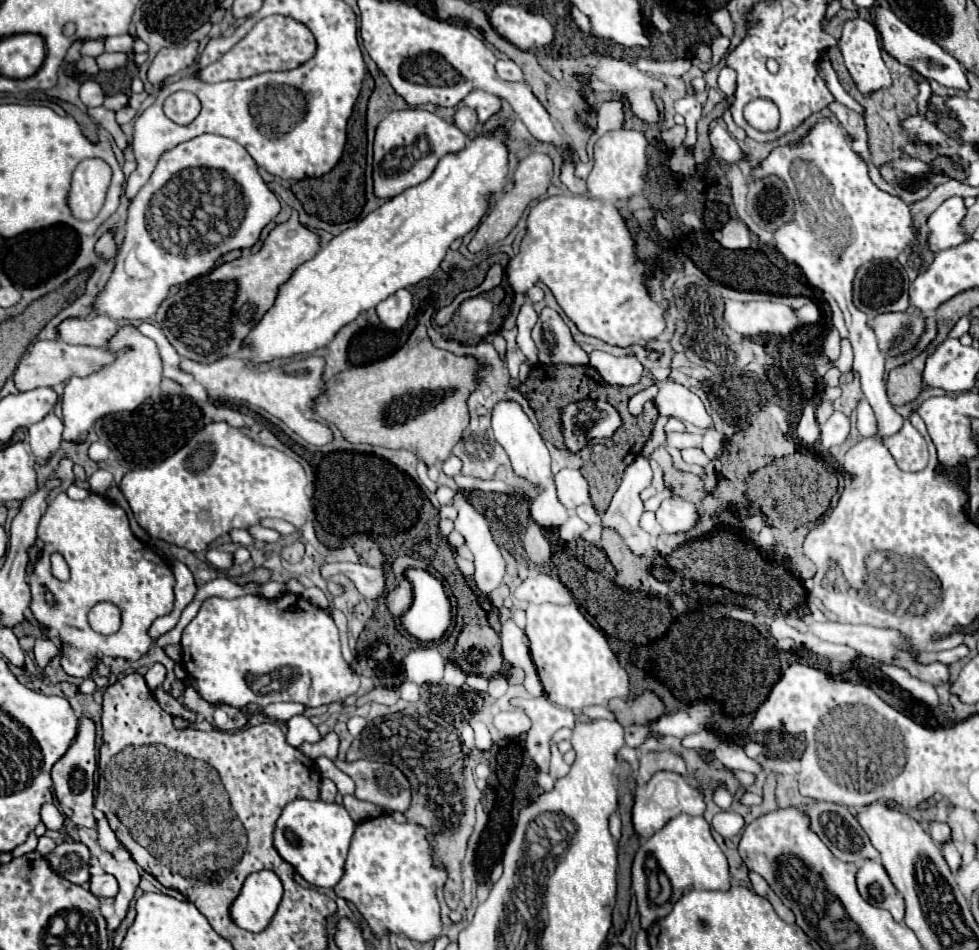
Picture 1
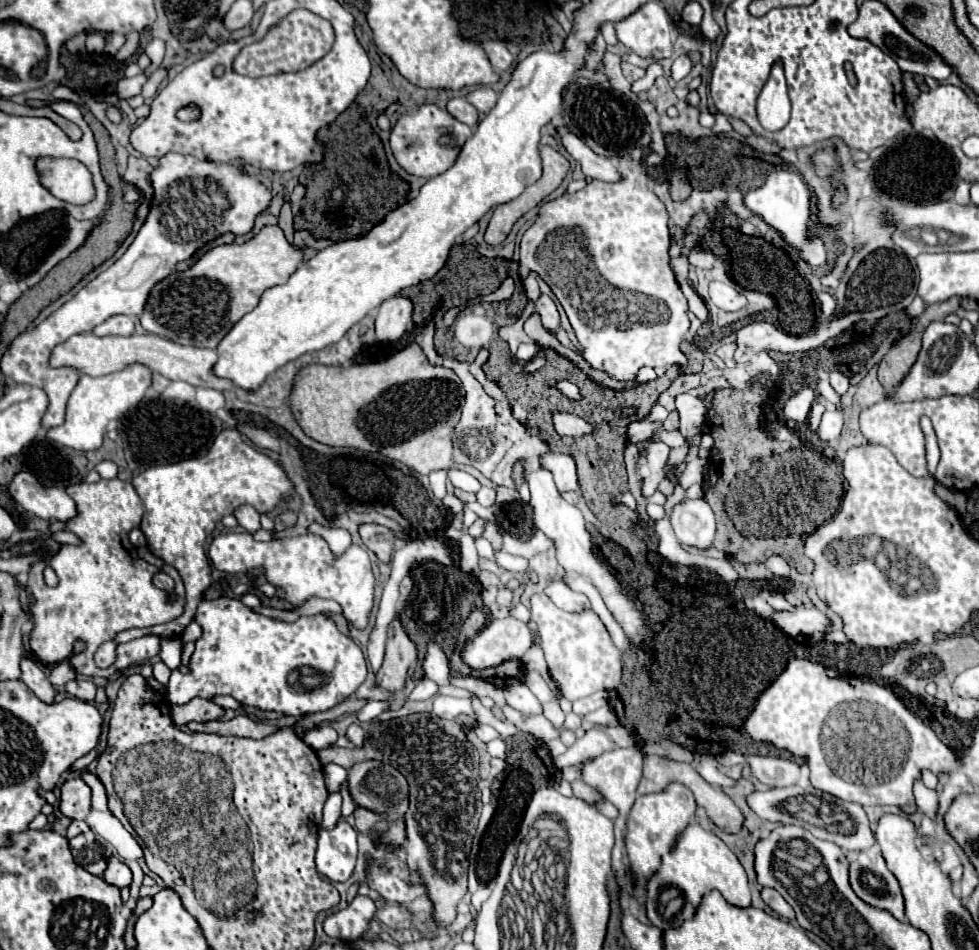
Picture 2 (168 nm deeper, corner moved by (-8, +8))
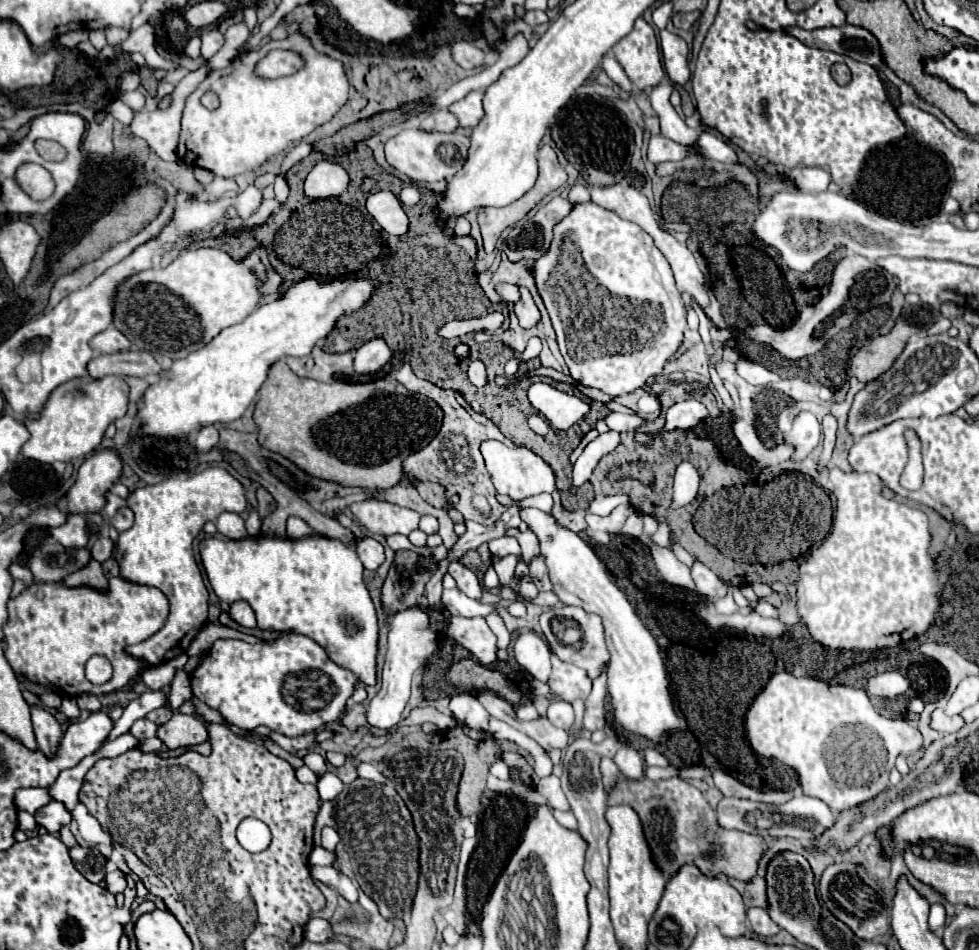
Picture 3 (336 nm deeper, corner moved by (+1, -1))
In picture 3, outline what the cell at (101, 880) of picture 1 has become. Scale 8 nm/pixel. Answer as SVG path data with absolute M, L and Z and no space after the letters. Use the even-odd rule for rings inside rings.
M112 870L106 874L106 886L112 894L118 894L118 892L124 892L126 888L126 876L120 872L120 870Z

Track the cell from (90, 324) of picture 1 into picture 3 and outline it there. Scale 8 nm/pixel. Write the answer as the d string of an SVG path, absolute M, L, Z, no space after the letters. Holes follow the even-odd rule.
M108 328L100 334L96 334L90 340L90 346L92 346L92 350L98 348L102 354L112 354L112 352L130 350L130 340L122 332L118 332L116 328Z

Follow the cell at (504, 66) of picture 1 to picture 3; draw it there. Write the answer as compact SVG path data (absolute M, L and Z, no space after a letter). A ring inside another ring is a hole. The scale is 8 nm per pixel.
M464 40L462 42L454 42L450 48L452 48L452 60L458 66L462 66L464 70L474 70L474 68L482 66L482 62L486 58L486 54L480 48L476 48L474 44L464 42Z

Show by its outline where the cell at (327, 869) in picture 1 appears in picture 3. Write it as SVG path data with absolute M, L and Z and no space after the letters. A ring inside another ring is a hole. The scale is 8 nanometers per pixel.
M314 848L310 854L310 864L318 864L318 866L326 866L334 862L334 854L326 852L324 848Z

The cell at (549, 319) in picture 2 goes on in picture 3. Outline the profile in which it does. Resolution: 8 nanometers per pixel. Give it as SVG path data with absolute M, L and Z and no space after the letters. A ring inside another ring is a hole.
M526 288L520 290L520 300L516 304L512 304L512 312L516 314L522 328L532 328L540 322L540 312Z

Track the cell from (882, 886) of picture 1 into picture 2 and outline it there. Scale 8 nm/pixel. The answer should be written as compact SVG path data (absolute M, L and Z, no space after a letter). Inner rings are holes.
M859 851L855 859L851 859L849 877L853 891L865 903L891 911L903 923L907 921L901 887L879 851Z

